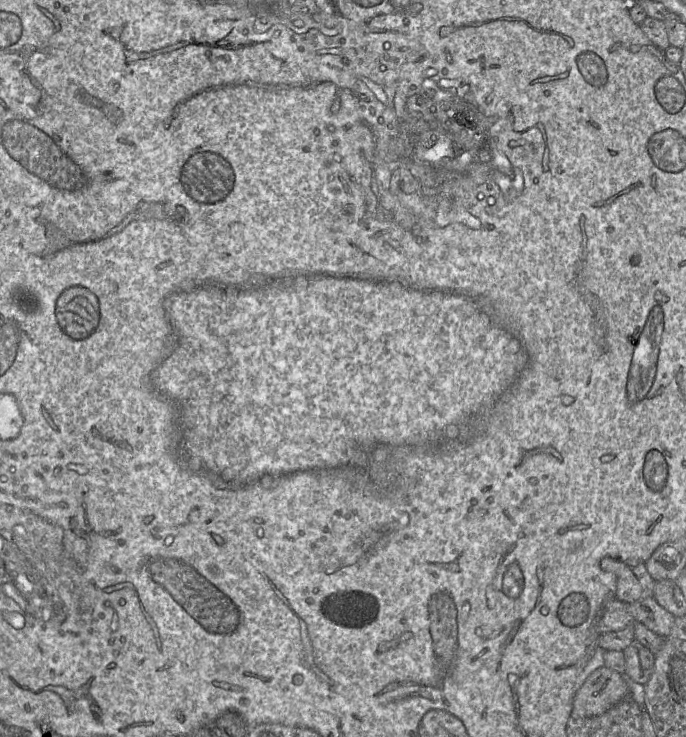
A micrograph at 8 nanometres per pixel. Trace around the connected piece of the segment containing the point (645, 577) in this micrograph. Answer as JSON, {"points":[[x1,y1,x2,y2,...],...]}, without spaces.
{"points":[[606,557,601,562,601,567,614,573,617,577,615,597,623,602,633,602,653,596,655,580,646,568,646,563,629,566,617,559]]}

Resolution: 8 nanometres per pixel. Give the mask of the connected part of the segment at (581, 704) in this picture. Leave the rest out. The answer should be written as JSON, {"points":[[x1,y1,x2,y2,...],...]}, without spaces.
{"points":[[606,666,600,667,577,690,571,717,589,718,601,715,628,697,630,691,622,675]]}

